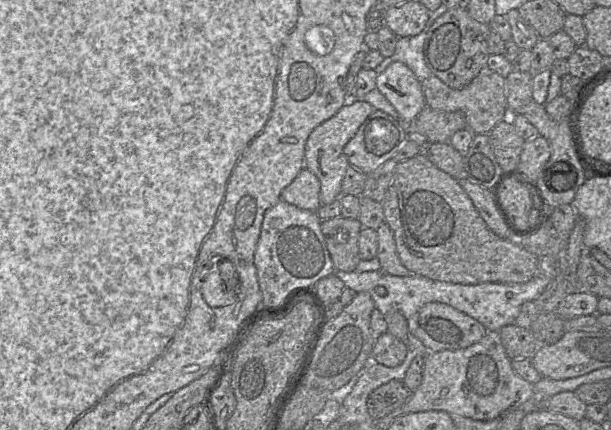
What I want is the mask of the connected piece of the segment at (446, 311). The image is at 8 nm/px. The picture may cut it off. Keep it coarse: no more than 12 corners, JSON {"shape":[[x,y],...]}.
{"shape":[[440,302],[407,321],[429,352],[467,348],[488,332]]}

